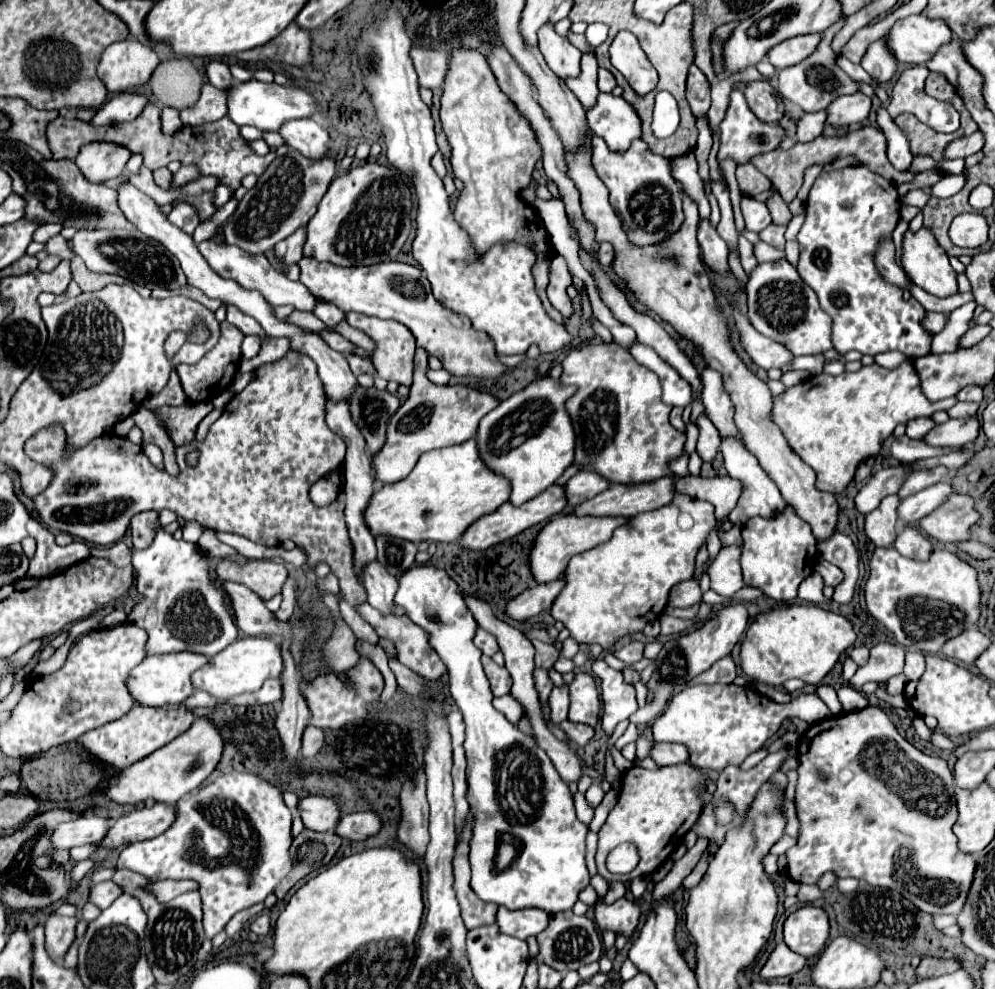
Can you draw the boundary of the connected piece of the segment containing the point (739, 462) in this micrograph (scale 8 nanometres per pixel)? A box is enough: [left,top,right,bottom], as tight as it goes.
[721,437,785,527]

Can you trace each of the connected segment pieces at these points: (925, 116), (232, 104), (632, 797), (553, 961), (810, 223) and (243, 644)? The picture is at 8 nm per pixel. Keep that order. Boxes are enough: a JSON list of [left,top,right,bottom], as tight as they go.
[[887,65,959,131],[229,81,319,131],[597,763,703,881],[537,909,603,973],[797,165,933,359],[191,637,283,701]]

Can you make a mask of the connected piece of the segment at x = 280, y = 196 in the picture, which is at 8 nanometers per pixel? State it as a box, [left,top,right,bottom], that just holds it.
[225,151,337,255]

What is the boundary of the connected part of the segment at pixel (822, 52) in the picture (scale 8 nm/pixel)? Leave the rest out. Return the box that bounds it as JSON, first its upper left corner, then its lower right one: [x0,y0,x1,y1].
[777,19,857,111]

